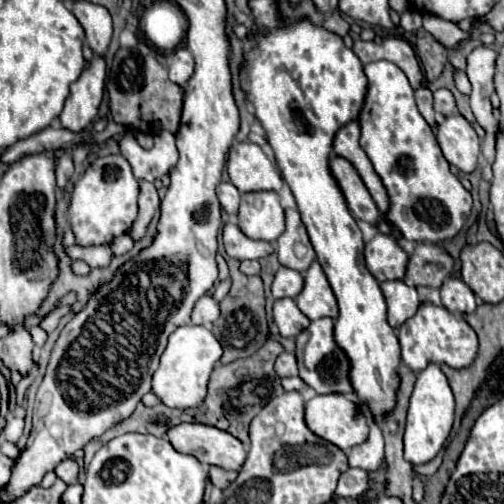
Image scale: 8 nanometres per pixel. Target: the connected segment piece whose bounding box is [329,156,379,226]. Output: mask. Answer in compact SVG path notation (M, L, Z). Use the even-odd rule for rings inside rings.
M331 156L329 158L329 168L331 168L331 174L337 180L337 184L339 184L341 192L343 192L345 200L347 200L349 210L357 218L361 218L361 220L371 222L371 224L377 226L377 222L379 222L379 208L373 202L369 190L365 188L363 180L357 174L357 170L353 168L353 164L347 162L341 156Z

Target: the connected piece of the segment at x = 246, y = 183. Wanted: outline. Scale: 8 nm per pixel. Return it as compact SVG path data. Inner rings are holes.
M235 142L229 152L227 172L241 192L273 190L279 192L283 180L263 150L253 142Z

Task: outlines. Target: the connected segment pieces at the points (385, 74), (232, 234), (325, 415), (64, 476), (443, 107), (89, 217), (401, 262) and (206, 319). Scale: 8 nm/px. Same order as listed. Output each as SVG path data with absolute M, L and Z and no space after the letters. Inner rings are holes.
M387 60L365 64L365 76L367 76L367 94L365 94L361 114L359 114L359 124L361 124L359 144L365 150L365 154L369 156L383 186L387 188L389 208L387 208L387 212L381 214L381 222L393 226L403 238L407 238L411 242L439 244L439 242L457 238L457 234L465 226L467 216L471 214L473 198L471 198L471 192L461 186L459 178L451 174L449 162L443 158L443 154L435 142L431 126L425 122L425 118L419 114L419 110L415 106L413 90L407 82L407 76L393 62L387 62ZM401 156L413 156L413 170L409 170L405 174L401 174L397 170L397 160Z
M225 224L223 228L223 244L231 258L247 260L247 258L265 258L275 252L271 242L251 240L247 238L235 224Z
M315 394L305 402L305 422L313 434L339 446L343 452L361 444L369 434L369 426L365 416L359 414L353 394Z
M65 458L65 460L61 460L61 462L57 464L55 474L57 474L65 484L73 486L73 484L79 482L79 470L81 470L81 466L79 466L73 458Z
M447 88L435 90L433 98L435 98L435 112L439 112L443 116L449 116L455 112L455 98Z
M111 154L93 160L85 174L75 182L69 206L69 224L75 232L77 244L109 244L117 234L127 232L137 218L137 194L139 184L133 176L129 162L123 156Z
M379 232L365 246L365 262L369 272L379 280L401 280L407 268L407 252L389 236Z
M205 294L203 298L199 298L199 302L195 304L193 308L193 314L191 314L191 322L193 324L211 324L219 318L219 304L209 296Z

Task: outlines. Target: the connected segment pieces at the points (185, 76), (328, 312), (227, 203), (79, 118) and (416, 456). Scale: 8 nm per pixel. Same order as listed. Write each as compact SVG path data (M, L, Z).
M181 46L169 56L169 78L175 84L185 86L193 74L193 66L195 66L195 60L193 60L191 52L185 46Z
M317 260L309 266L309 270L303 274L303 278L305 278L303 290L295 298L295 302L303 310L303 314L307 314L309 320L317 320L323 316L337 318L337 302L335 302L333 290Z
M221 182L221 184L217 186L217 196L219 196L221 206L223 206L231 216L237 214L241 192L239 192L231 182Z
M95 56L89 66L85 66L81 78L71 84L69 98L65 100L59 122L71 132L85 130L97 116L99 104L103 100L105 88L105 62Z
M429 364L425 370L417 374L415 390L411 394L411 404L407 412L407 428L405 428L405 460L411 464L425 464L435 458L435 454L443 448L451 426L453 426L453 392L447 382L447 376L441 372L437 364Z

